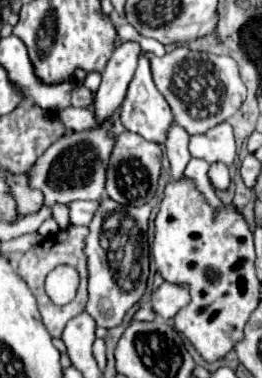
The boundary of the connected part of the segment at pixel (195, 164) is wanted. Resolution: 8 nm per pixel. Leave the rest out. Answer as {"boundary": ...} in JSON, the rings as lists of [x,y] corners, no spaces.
{"boundary":[[[191,159],[189,165],[187,165],[187,169],[185,169],[185,175],[191,177],[197,183],[197,187],[201,189],[201,193],[205,193],[205,199],[211,205],[221,205],[221,199],[217,197],[215,189],[209,183],[207,171],[209,171],[209,163],[207,161],[203,161],[203,159]]]}

